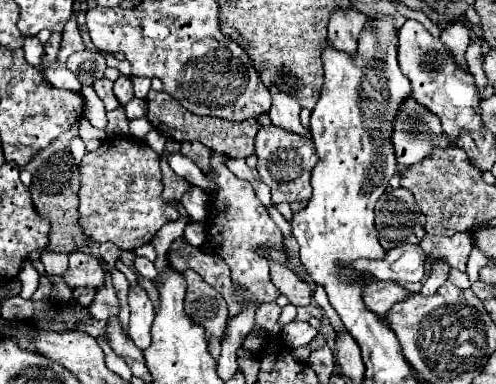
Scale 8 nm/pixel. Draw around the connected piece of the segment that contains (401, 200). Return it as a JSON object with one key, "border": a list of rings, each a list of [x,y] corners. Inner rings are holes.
{"border":[[[405,188],[387,190],[375,206],[375,226],[379,232],[381,246],[385,250],[401,246],[401,244],[419,244],[425,234],[425,222],[419,206],[415,206],[415,198]]]}

